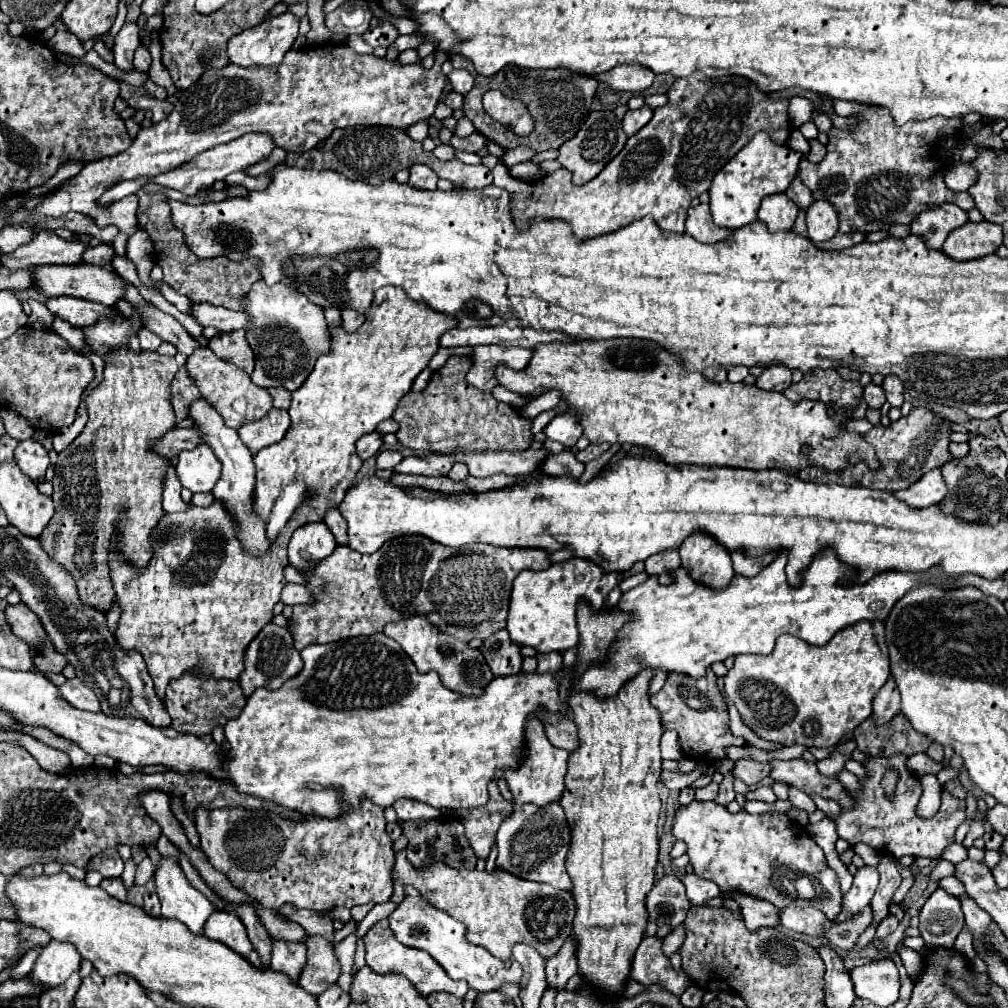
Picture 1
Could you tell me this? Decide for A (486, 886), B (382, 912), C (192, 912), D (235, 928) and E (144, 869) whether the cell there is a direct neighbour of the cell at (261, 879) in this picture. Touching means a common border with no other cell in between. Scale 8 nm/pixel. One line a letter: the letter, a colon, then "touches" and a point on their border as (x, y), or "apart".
A: touches (393, 890)
B: touches (380, 903)
C: apart
D: apart
E: apart

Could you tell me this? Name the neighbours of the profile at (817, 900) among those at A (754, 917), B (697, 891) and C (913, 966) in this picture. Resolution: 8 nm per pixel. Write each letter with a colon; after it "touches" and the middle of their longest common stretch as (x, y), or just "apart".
A: touches (755, 896)
B: touches (709, 880)
C: apart

